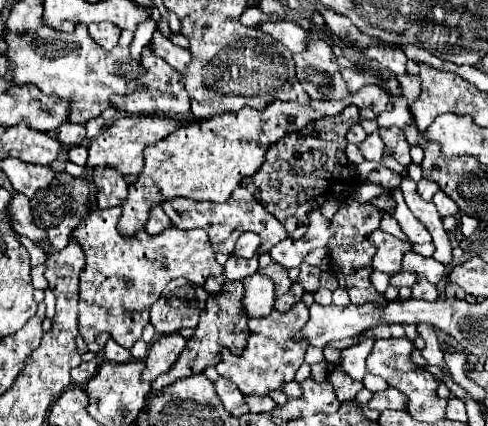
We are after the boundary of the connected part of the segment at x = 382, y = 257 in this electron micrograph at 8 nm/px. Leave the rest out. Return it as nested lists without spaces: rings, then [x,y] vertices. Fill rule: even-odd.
[[[383,230],[373,232],[369,236],[369,240],[377,248],[377,254],[373,258],[373,268],[379,270],[379,272],[397,272],[401,268],[403,254],[407,250],[411,250],[409,242],[401,242],[395,236],[391,236],[391,234],[383,232]]]

